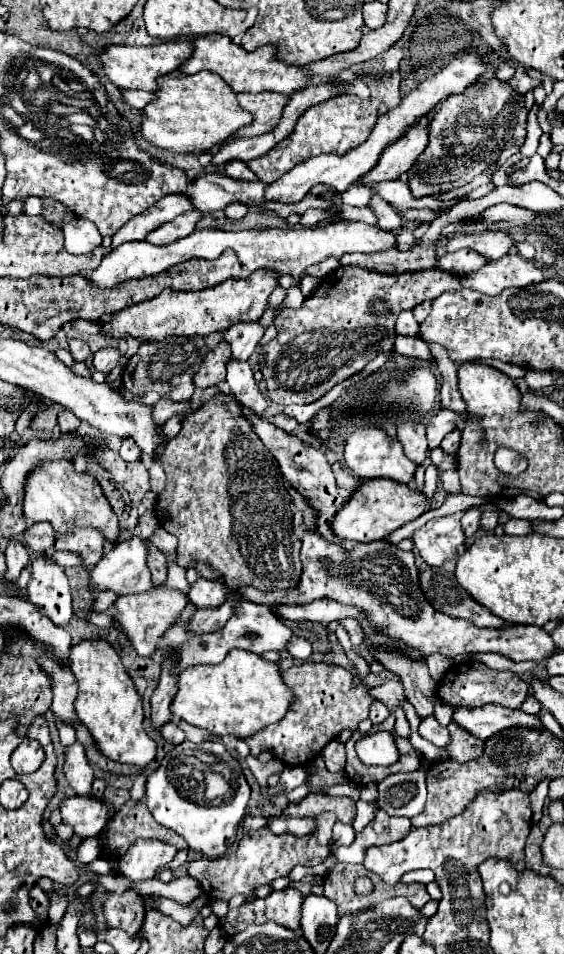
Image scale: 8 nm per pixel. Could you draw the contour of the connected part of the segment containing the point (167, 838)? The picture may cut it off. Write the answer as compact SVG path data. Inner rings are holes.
M128 800L114 814L112 822L106 826L106 832L102 832L102 840L110 852L122 856L138 838L154 838L176 848L186 848L186 842L178 834L154 820L144 802Z

